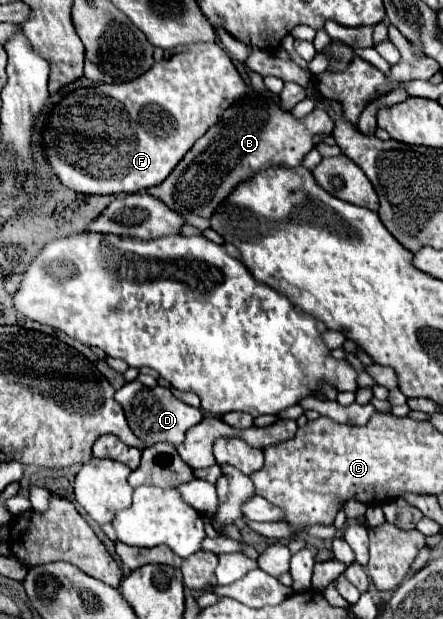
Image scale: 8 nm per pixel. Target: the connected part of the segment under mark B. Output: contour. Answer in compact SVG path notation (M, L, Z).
M250 88L246 96L238 98L230 108L224 110L216 126L196 140L172 174L160 186L152 186L146 192L162 200L176 214L210 218L216 206L230 194L234 186L266 166L298 166L314 148L314 136L330 134L332 128L332 118L320 108L314 108L304 118L296 118L290 110L282 110L278 94L272 94L270 90L256 92Z

